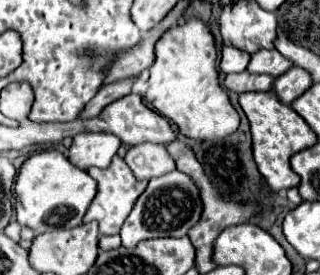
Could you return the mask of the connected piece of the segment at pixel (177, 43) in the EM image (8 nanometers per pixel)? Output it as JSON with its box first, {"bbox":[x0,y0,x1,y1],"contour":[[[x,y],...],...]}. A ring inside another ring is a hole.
{"bbox":[146,17,240,139],"contour":[[[192,17],[184,25],[168,29],[156,43],[156,61],[150,67],[146,101],[166,119],[178,125],[178,131],[192,139],[222,139],[240,125],[236,109],[230,105],[220,85],[218,49],[210,29]]]}

